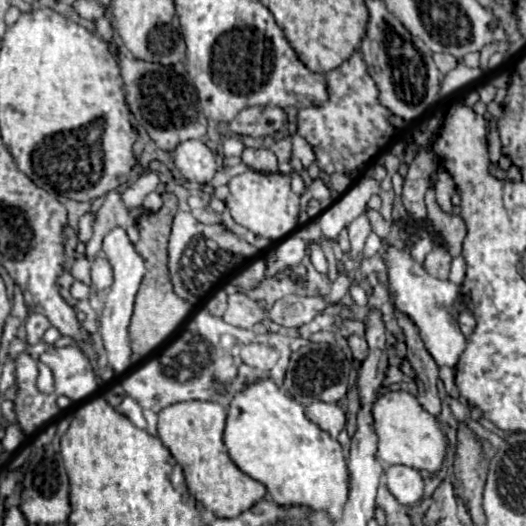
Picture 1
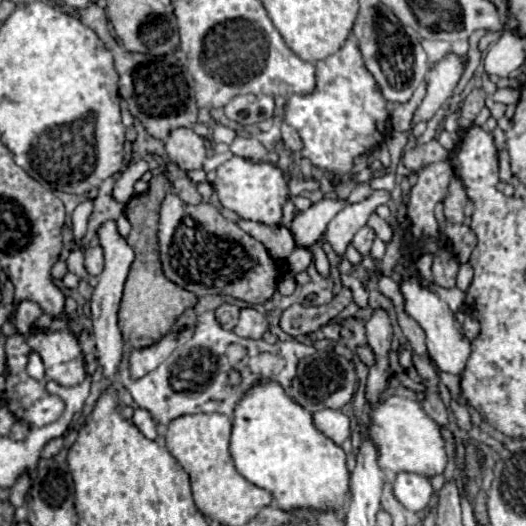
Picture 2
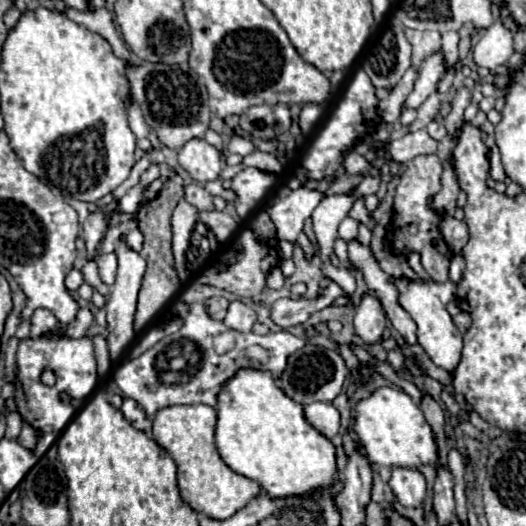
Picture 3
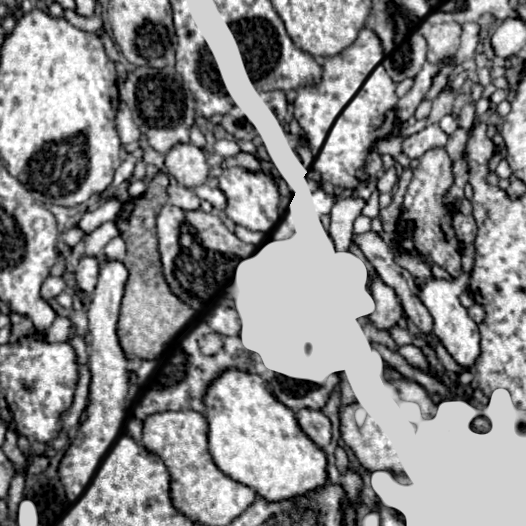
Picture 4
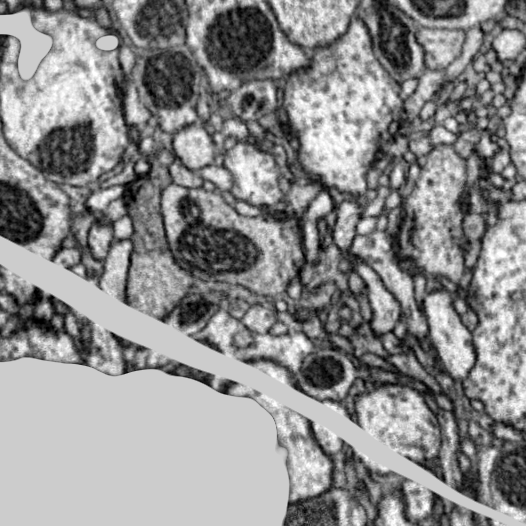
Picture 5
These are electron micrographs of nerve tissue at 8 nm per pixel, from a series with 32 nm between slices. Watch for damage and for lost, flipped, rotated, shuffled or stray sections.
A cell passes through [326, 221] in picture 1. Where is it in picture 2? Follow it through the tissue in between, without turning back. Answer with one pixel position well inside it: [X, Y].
[340, 231]

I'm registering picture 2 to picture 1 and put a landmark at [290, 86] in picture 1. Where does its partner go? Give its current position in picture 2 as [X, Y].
[283, 76]

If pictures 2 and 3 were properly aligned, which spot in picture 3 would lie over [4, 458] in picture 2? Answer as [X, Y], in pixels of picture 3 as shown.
[10, 462]

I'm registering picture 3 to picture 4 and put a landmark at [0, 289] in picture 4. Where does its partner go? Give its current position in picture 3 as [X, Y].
[22, 281]

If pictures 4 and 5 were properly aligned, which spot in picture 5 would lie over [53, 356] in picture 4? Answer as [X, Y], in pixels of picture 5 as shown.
[53, 350]

